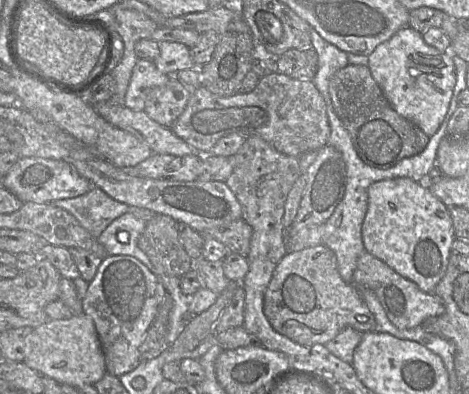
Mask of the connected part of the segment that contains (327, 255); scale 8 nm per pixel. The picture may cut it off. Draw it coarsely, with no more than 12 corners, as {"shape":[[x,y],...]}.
{"shape":[[324,244],[287,252],[265,291],[276,332],[325,345],[375,331]]}

